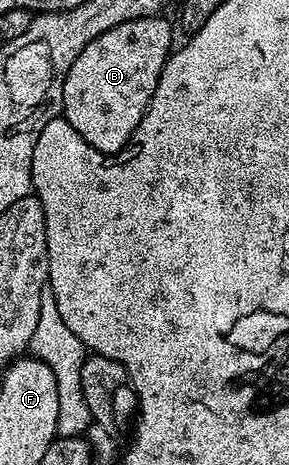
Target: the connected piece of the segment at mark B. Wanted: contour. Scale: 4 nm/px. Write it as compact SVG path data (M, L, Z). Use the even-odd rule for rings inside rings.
M146 16L133 17L131 21L120 23L104 31L104 35L92 39L92 43L88 43L84 51L80 51L76 63L72 63L64 79L61 116L66 118L66 122L89 145L96 147L101 153L119 153L130 142L130 136L134 134L140 119L145 115L158 86L162 69L172 52L170 40L173 39L174 33L170 30L169 23L162 17Z

